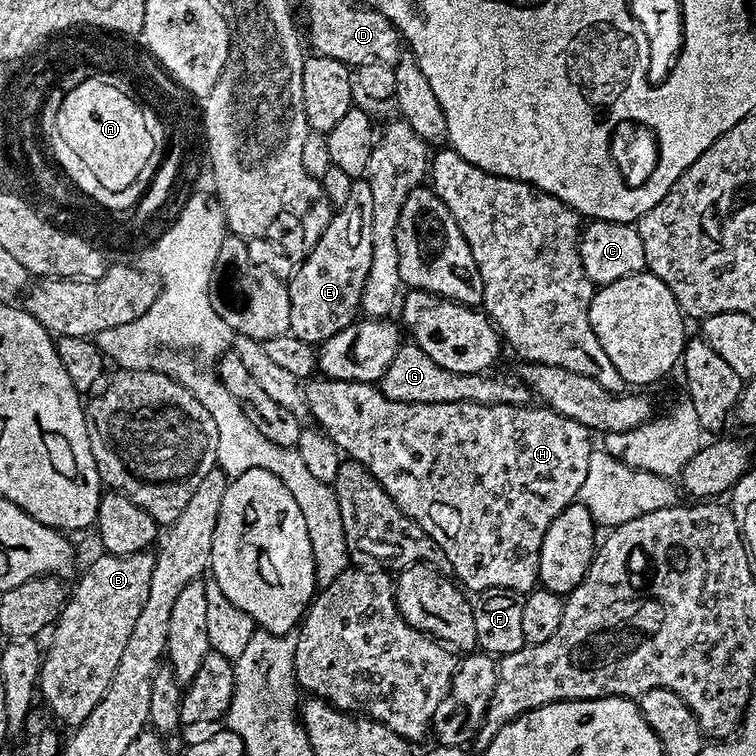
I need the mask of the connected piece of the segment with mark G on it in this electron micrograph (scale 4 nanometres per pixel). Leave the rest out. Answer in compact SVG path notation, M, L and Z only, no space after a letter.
M414 342L403 343L395 360L378 381L380 392L391 401L407 404L528 404L530 393L525 384L508 380L494 380L490 374L462 374L451 372L432 358Z

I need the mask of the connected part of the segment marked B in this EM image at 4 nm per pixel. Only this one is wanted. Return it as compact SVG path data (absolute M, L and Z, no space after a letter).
M151 551L135 552L129 556L100 557L85 570L71 589L60 617L51 629L52 641L42 656L38 683L38 696L46 705L48 712L64 724L78 726L102 702L102 694L106 694L106 686L114 678L118 670L118 662L122 659L122 649L130 639L130 630L134 630L134 622L138 622L138 614L142 614L142 606L146 602L146 594L150 592L150 574L154 574L155 555Z

